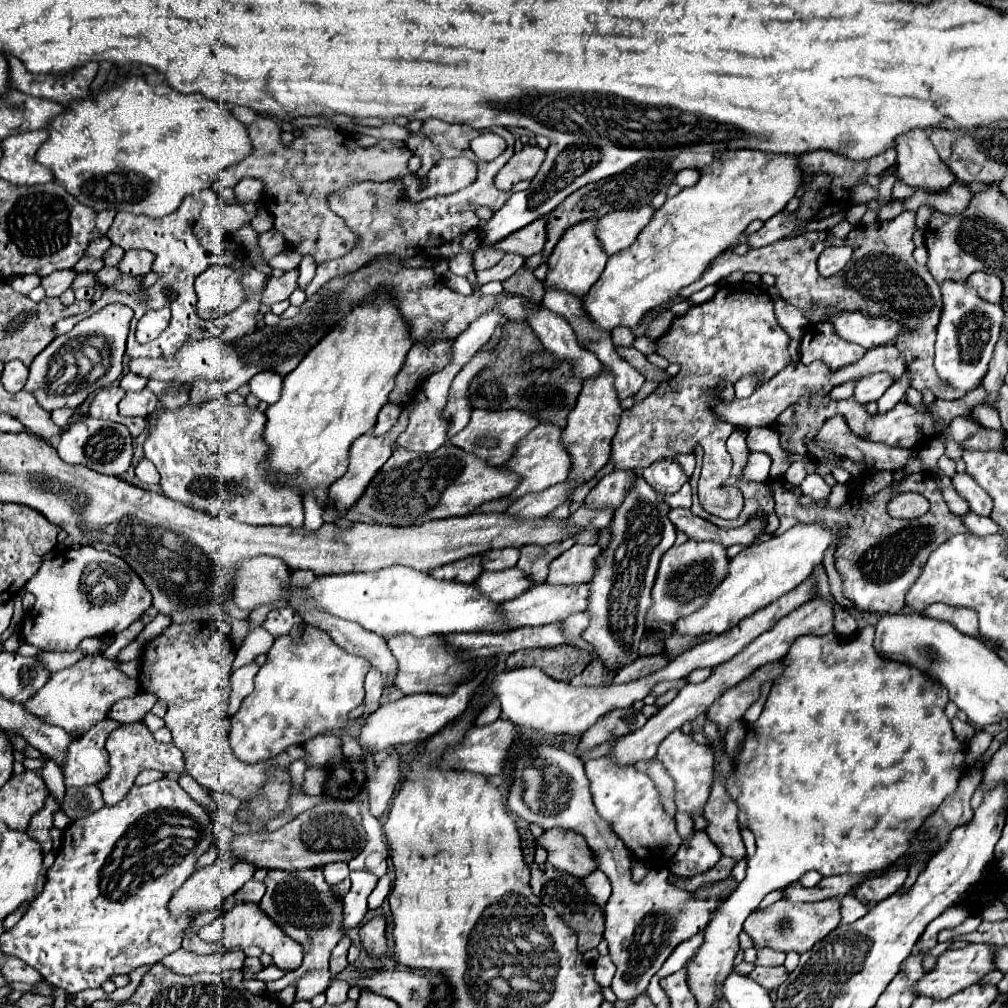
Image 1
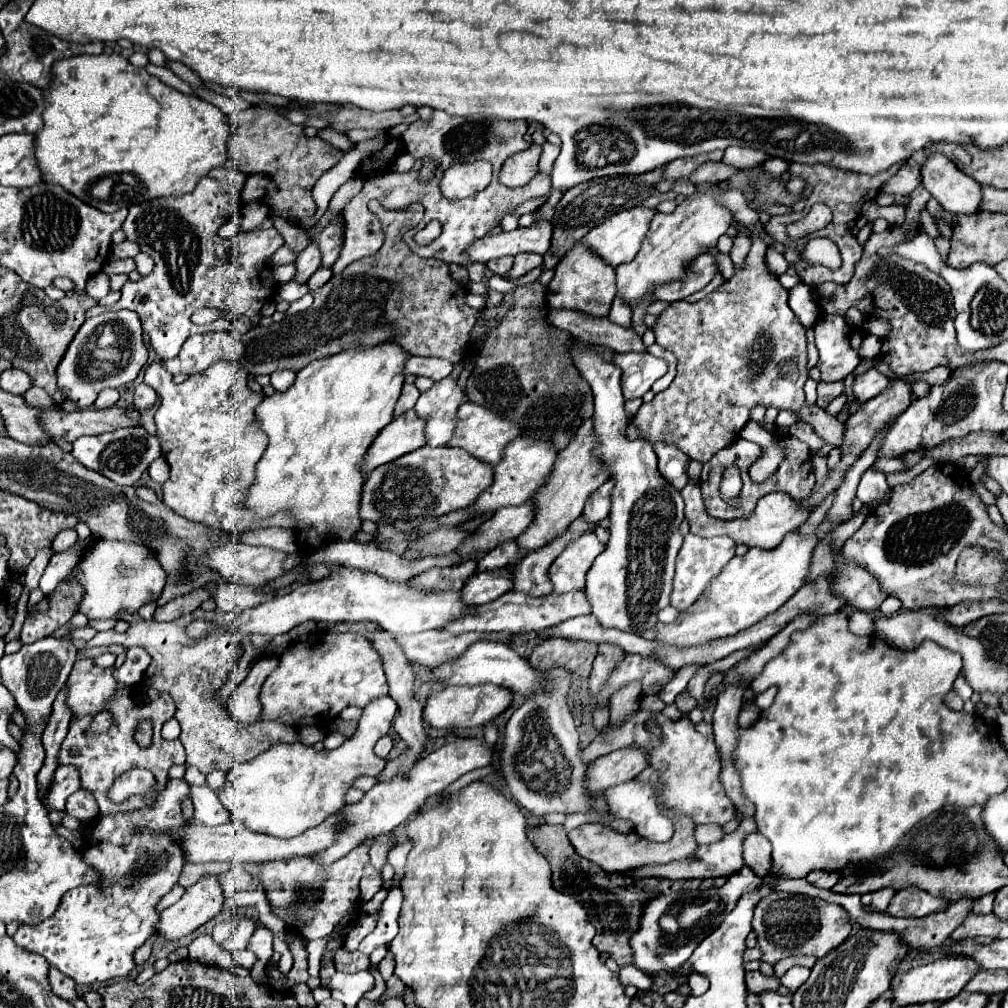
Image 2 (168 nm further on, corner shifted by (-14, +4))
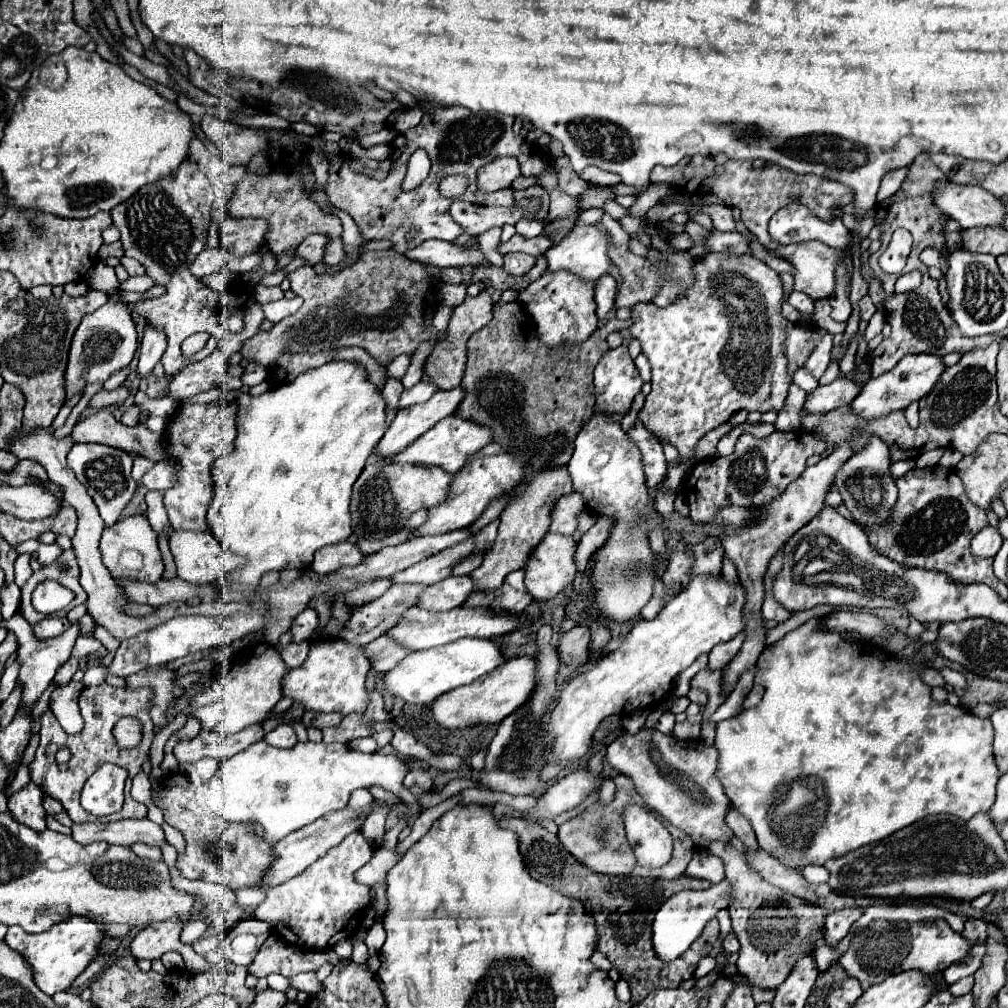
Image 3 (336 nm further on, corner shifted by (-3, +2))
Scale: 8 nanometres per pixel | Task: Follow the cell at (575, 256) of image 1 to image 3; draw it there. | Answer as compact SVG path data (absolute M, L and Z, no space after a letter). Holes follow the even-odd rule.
M545 272L539 280L531 282L525 290L519 292L519 302L531 314L535 322L535 332L541 344L547 348L557 348L561 344L579 344L585 342L597 328L593 284L577 280L571 272Z

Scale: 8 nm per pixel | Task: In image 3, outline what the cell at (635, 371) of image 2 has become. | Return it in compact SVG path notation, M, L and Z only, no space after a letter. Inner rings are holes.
M627 346L607 350L595 366L595 412L625 414L635 394L641 392L643 380L637 372Z

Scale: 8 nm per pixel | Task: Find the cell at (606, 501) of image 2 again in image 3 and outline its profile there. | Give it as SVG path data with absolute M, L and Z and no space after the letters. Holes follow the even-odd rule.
M577 492L561 496L557 504L553 504L551 508L549 532L571 536L577 530L577 514L583 508L585 508L585 502L581 500L581 496L577 496Z

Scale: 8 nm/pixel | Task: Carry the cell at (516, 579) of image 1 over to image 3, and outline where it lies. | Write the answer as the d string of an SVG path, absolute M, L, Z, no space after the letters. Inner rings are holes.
M449 576L433 586L427 586L423 594L417 598L415 606L433 610L433 612L451 610L461 606L473 590L475 588L469 576Z

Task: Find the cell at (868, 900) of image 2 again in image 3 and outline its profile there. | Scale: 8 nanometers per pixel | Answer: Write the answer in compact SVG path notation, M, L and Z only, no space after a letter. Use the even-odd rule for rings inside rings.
M847 908L847 910L837 910L827 916L825 928L823 928L823 940L829 946L837 946L851 930L851 924L859 920L863 914L863 908Z

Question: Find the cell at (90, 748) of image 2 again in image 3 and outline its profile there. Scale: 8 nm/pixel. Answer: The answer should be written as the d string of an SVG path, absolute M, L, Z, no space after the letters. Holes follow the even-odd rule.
M101 684L101 686L93 686L93 688L83 688L81 696L79 696L79 710L81 716L85 720L85 728L83 732L69 736L61 724L57 722L55 714L51 710L47 710L41 716L41 730L43 730L43 738L39 740L39 746L35 750L35 758L29 766L31 772L31 782L37 784L47 796L59 800L65 808L65 812L69 812L69 818L73 822L113 822L113 820L123 820L123 818L145 818L147 816L147 806L139 804L137 800L131 798L129 788L131 788L131 778L141 770L145 758L149 756L149 746L153 740L153 722L149 720L149 704L151 704L151 696L153 692L149 688L141 688L141 690L127 690L127 688L113 688L109 684ZM121 716L133 716L141 722L141 744L129 750L121 750L113 738L113 726ZM61 748L69 748L71 758L65 764L57 764L55 762L55 754ZM105 762L113 762L117 766L123 766L129 772L127 778L127 802L123 804L123 812L121 814L111 814L111 816L103 816L97 818L93 814L89 814L87 810L81 808L79 804L79 796L81 796L81 788L85 784L85 780Z

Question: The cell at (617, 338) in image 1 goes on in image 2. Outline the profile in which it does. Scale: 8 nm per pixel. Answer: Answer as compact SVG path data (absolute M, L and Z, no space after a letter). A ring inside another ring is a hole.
M616 296L614 298L614 304L612 304L612 310L608 314L608 318L614 322L614 324L620 324L624 328L630 328L632 326L632 310L628 306L624 306L624 302L620 302L620 298Z

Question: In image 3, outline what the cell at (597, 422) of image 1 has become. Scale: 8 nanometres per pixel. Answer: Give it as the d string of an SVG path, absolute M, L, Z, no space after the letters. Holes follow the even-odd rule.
M555 468L555 470L549 470L549 472L539 472L529 484L521 482L517 486L517 490L513 494L513 500L509 502L509 506L501 514L497 540L485 552L481 566L473 574L469 574L473 584L475 584L475 590L487 592L487 590L501 588L505 576L513 570L519 570L525 564L525 560L529 558L533 548L541 542L541 538L549 530L551 506L557 502L557 498L561 498L563 494L569 494L571 490L573 488L569 484L567 468Z

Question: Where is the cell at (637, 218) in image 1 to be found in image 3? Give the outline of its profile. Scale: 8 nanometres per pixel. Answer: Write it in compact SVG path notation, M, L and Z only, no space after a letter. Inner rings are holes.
M577 226L545 254L551 272L569 270L585 282L597 280L611 270L607 238L595 226Z

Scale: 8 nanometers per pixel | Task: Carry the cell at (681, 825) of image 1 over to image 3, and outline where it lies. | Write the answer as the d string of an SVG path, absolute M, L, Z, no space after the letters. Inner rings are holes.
M713 842L709 852L719 856L725 864L725 878L731 884L729 914L733 922L733 932L741 944L737 972L745 976L751 986L761 990L777 990L789 976L797 958L805 956L809 942L821 938L821 924L825 922L825 908L805 904L795 896L781 892L777 886L765 882L759 872L745 864L745 854L737 852L731 844Z

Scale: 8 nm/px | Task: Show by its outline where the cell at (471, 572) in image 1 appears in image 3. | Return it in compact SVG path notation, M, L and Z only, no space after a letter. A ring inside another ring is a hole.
M419 584L391 586L381 598L361 608L355 608L349 622L343 626L337 638L359 648L367 646L369 642L385 634L393 624L397 624L401 614L407 608L415 606L415 600L423 590L425 586Z

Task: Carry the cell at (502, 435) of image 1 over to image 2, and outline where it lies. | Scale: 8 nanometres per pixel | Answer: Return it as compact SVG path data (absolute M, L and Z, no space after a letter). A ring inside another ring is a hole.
M464 402L460 406L460 414L458 414L458 424L456 424L456 434L452 438L452 446L464 448L466 452L470 452L474 458L488 462L488 464L498 464L504 456L504 448L514 440L522 436L522 428L508 418L498 416L496 412L474 404L474 402Z

